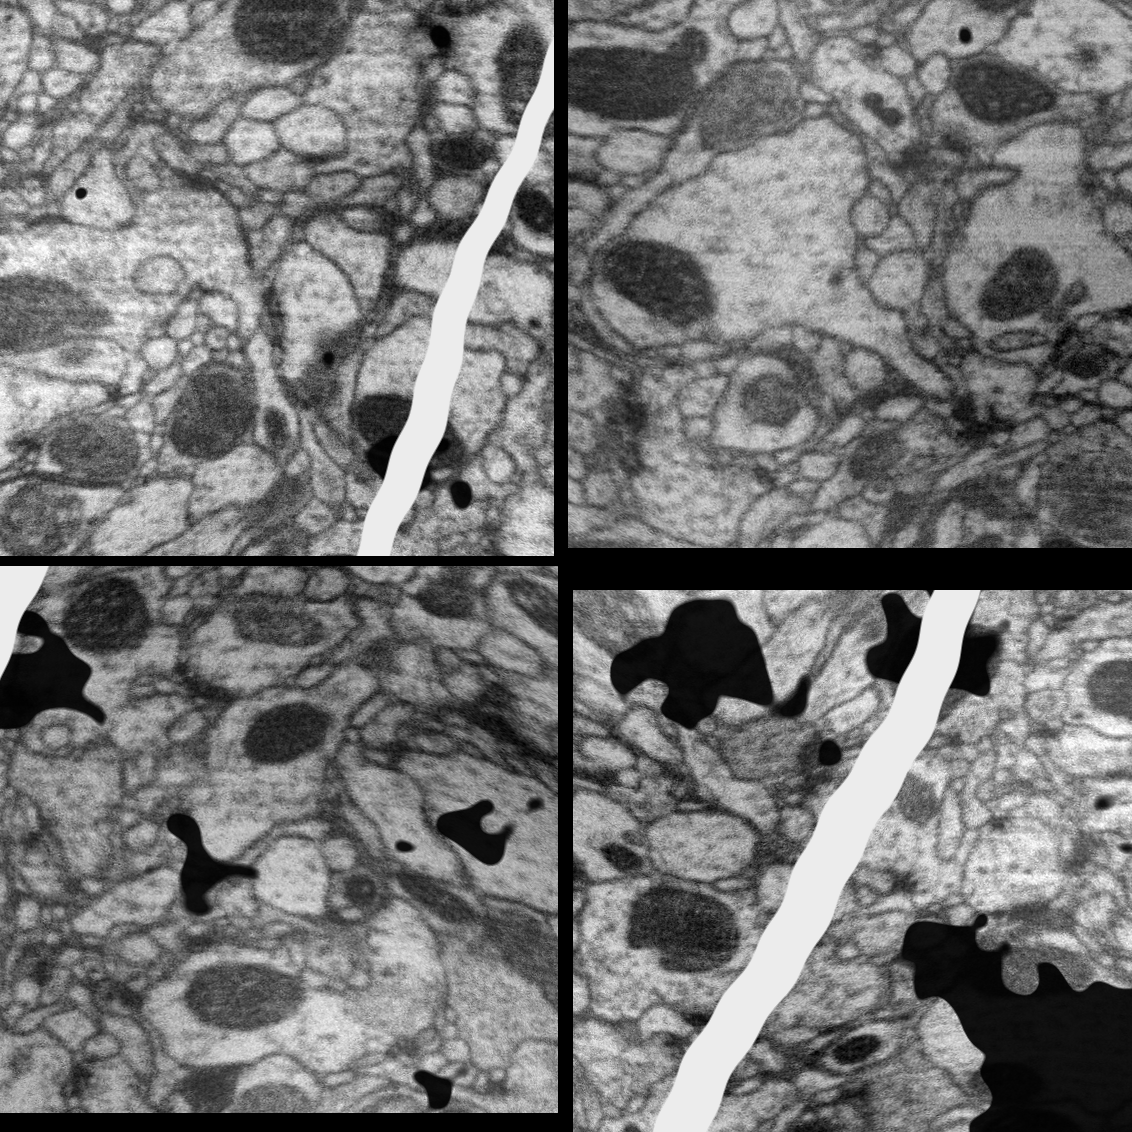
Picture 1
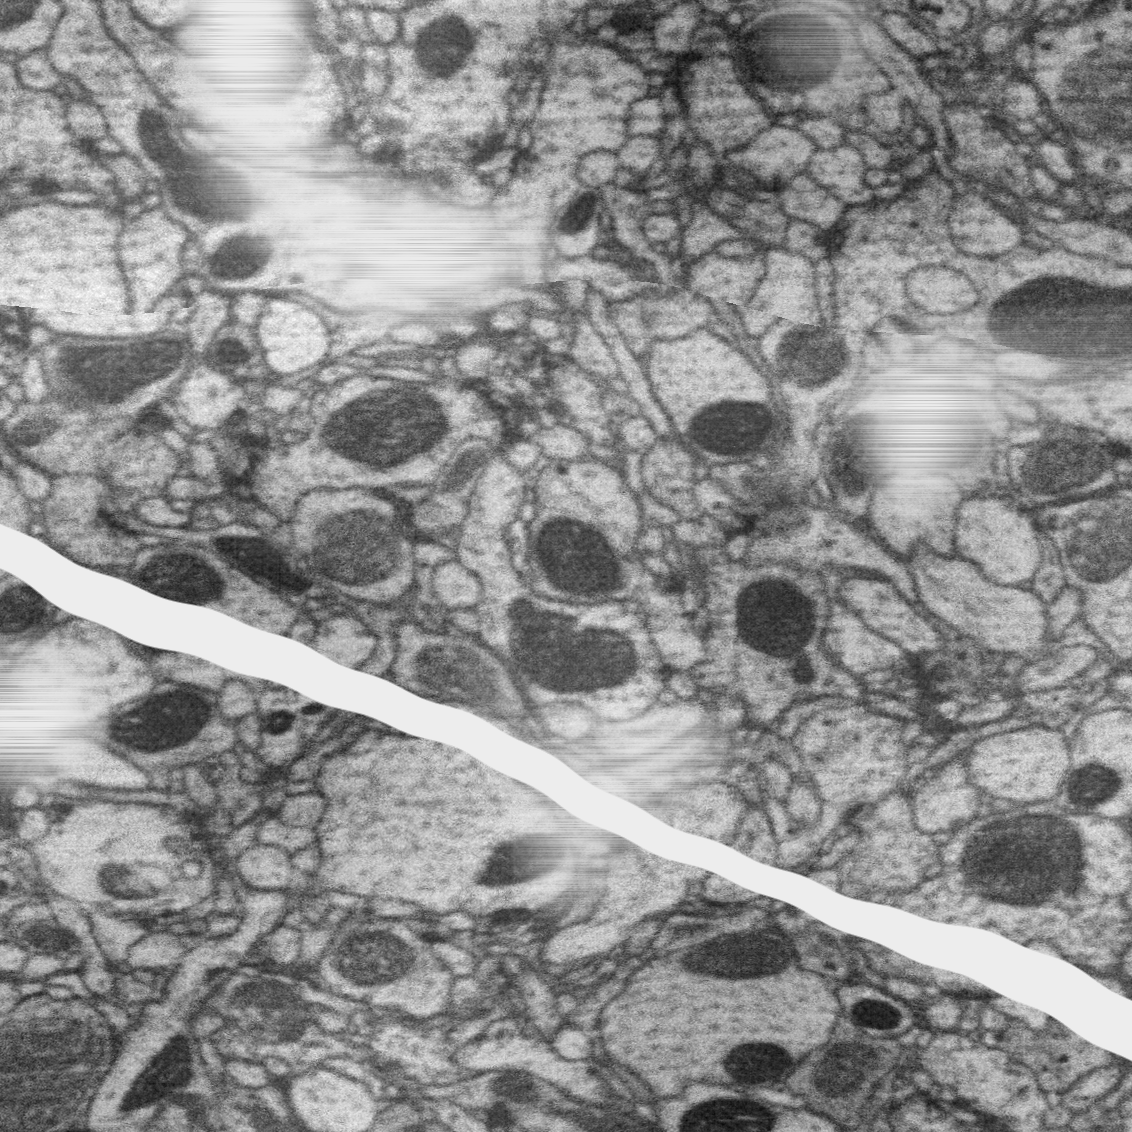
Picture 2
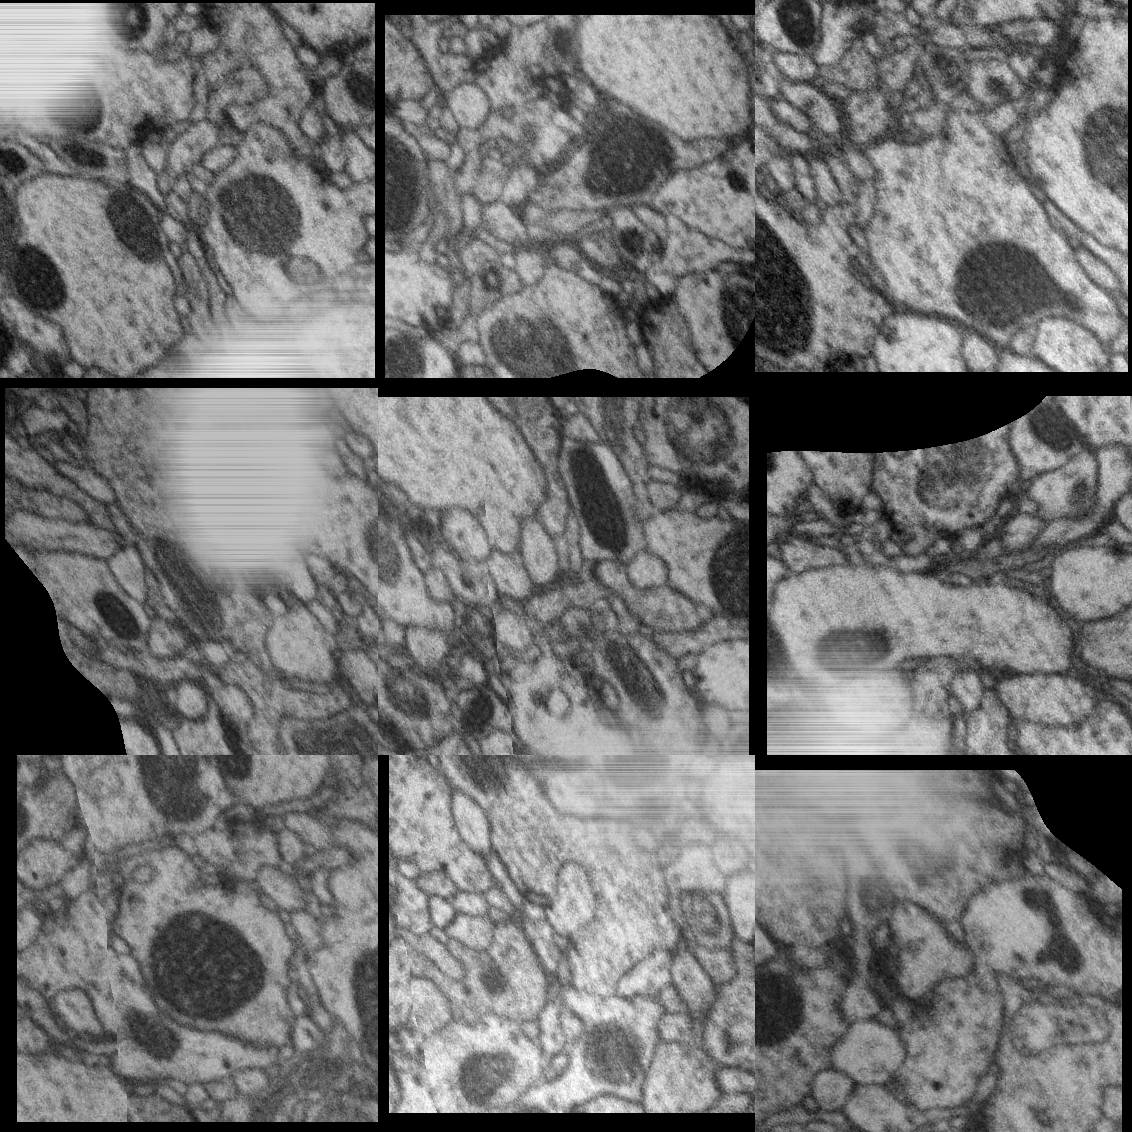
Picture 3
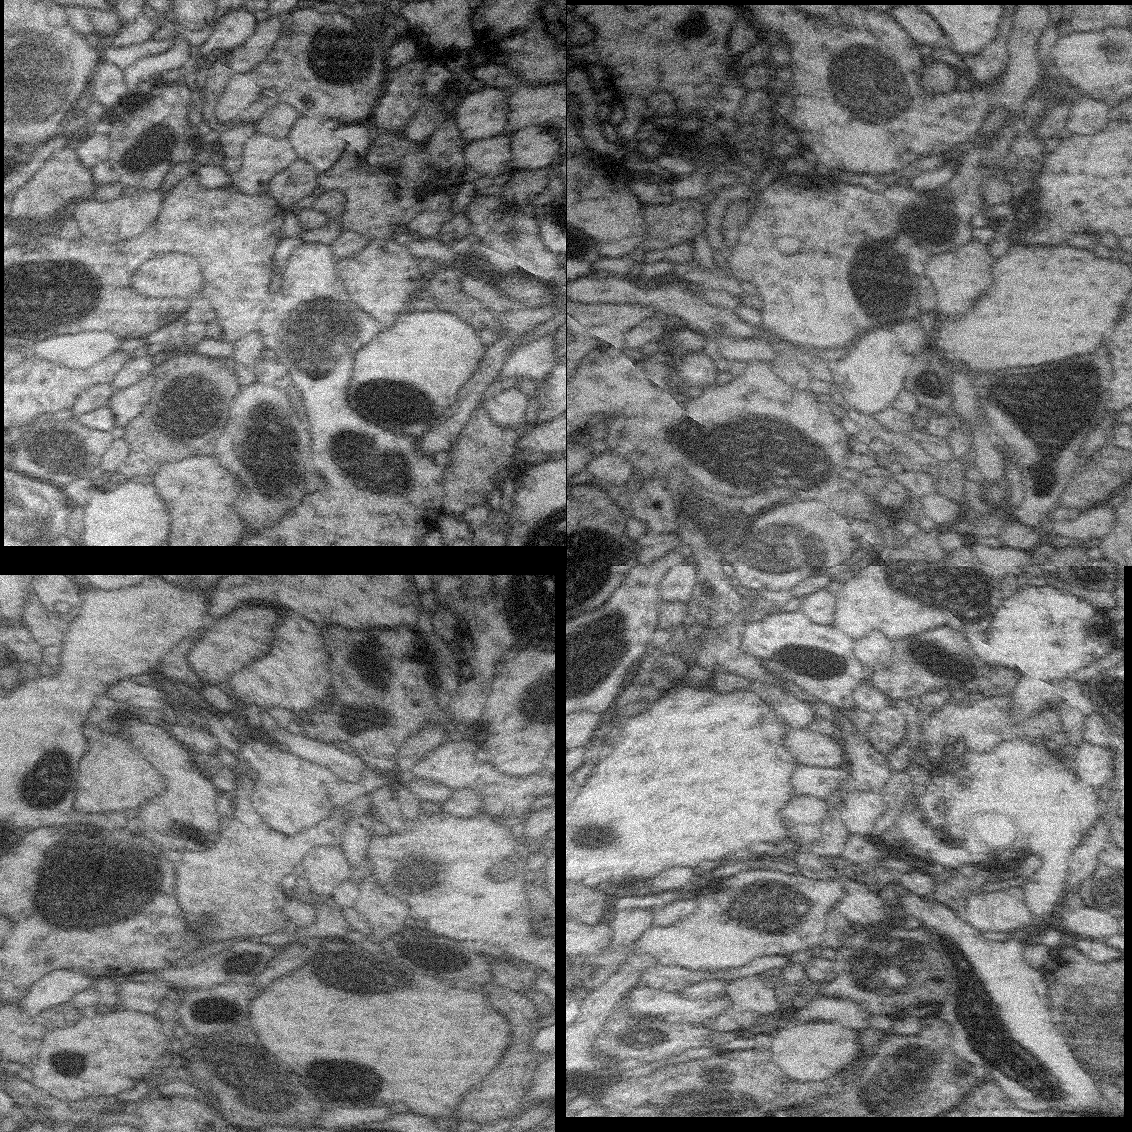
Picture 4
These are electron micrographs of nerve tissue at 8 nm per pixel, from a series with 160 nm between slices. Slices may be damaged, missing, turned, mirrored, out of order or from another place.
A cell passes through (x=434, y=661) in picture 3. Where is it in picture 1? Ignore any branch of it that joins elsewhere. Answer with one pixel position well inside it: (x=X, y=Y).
(x=866, y=372)

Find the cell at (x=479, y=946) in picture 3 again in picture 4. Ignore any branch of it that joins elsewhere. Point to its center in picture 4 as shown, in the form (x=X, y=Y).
(x=127, y=404)

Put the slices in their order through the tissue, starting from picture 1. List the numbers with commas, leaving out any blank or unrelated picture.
1, 2, 4, 3

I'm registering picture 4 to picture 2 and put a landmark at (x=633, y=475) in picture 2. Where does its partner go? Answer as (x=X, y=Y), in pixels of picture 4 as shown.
(x=512, y=459)

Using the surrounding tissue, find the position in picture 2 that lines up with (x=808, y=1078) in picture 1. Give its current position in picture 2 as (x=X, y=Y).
(x=911, y=1034)

